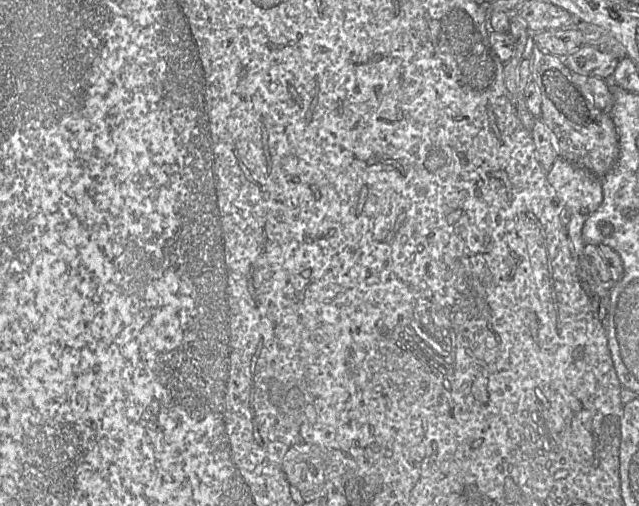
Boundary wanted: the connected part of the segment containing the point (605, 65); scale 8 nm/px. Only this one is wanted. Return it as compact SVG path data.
M581 46L563 58L567 67L577 74L603 79L611 78L619 61L614 56L591 46Z

